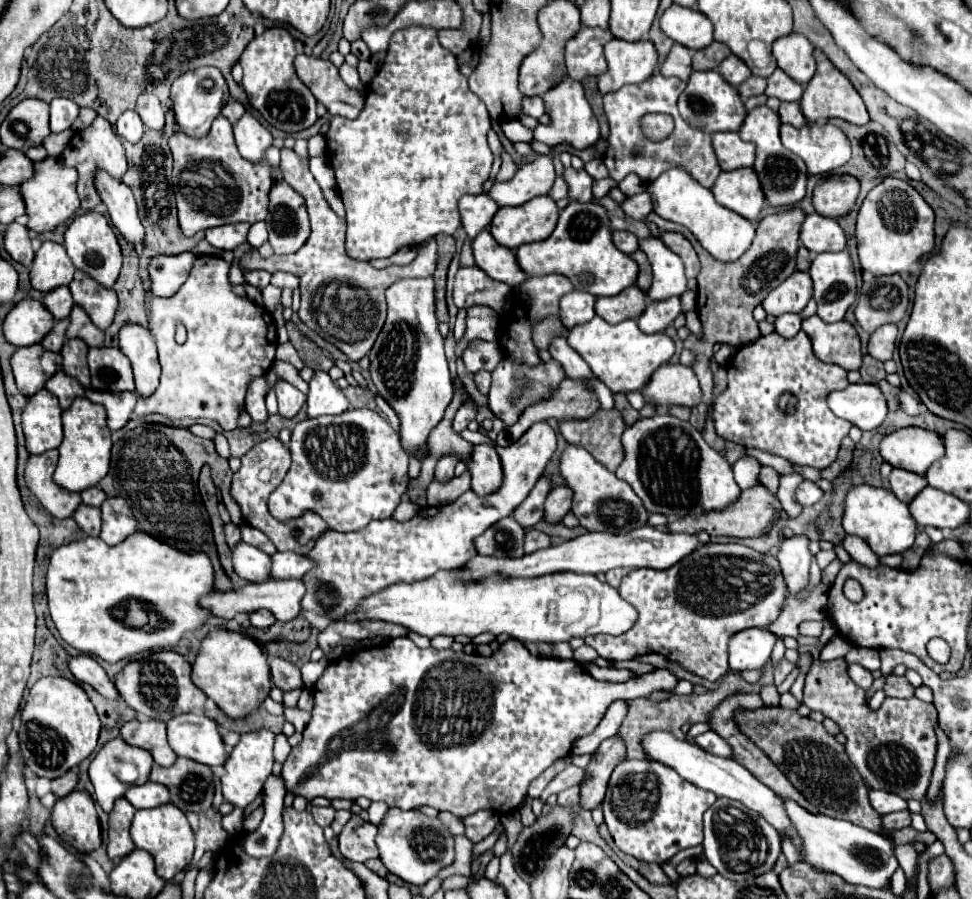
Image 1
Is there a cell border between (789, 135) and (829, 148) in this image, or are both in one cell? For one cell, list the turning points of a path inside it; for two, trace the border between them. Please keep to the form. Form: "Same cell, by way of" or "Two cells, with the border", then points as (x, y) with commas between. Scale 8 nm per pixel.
Same cell, by way of (823, 150)

